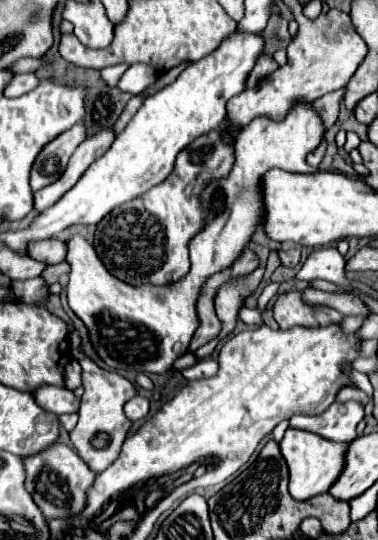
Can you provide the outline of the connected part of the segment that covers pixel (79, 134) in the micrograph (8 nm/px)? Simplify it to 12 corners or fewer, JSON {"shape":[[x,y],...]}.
{"shape":[[77,123],[47,143],[31,169],[39,191],[63,175],[77,145],[87,137]]}

